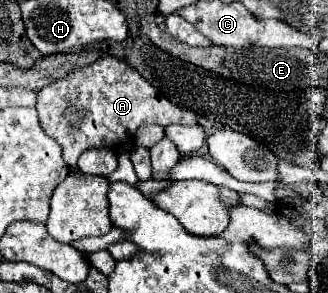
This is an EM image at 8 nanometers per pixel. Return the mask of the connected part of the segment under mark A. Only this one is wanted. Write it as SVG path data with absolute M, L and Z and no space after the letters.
M113 55L97 59L89 67L75 69L65 79L59 79L37 93L37 113L43 131L53 137L63 147L63 159L73 167L83 151L89 149L109 149L113 153L121 151L121 143L135 149L137 129L143 125L197 125L197 117L189 109L181 109L165 99L151 83L147 83L133 67L129 67L123 59L115 59Z

